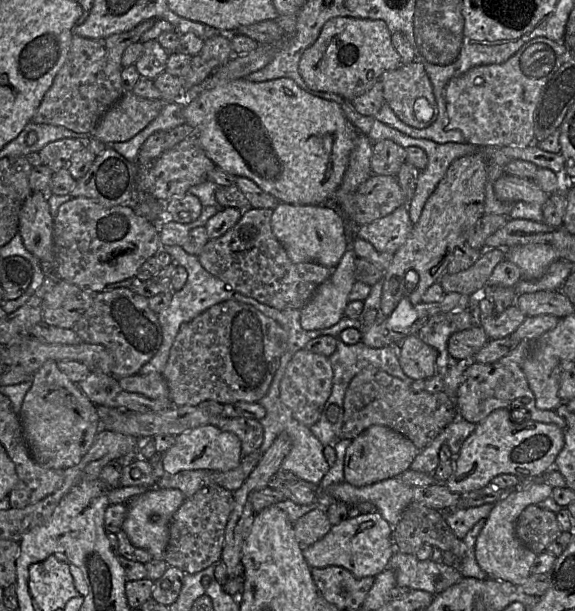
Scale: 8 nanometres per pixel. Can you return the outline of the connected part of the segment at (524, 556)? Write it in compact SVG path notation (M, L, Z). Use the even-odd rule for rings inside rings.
M540 481L523 490L511 492L506 498L493 505L475 544L476 561L488 578L522 585L530 576L531 566L537 555L519 541L515 533L515 523L528 505L537 505L550 497L552 489L550 485Z

